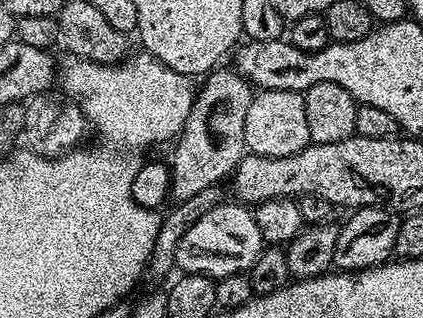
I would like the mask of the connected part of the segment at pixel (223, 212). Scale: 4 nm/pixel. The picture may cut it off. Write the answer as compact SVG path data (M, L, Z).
M222 201L212 207L202 217L194 221L182 233L182 241L178 241L174 263L181 272L190 275L209 275L217 280L231 275L243 275L252 270L258 257L266 247L262 233L258 229L255 214L247 206L239 202Z

